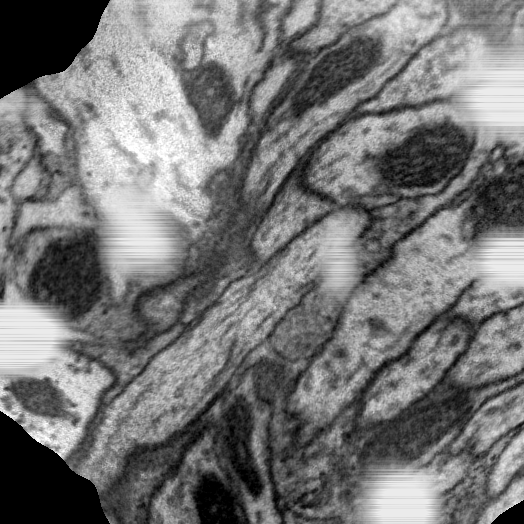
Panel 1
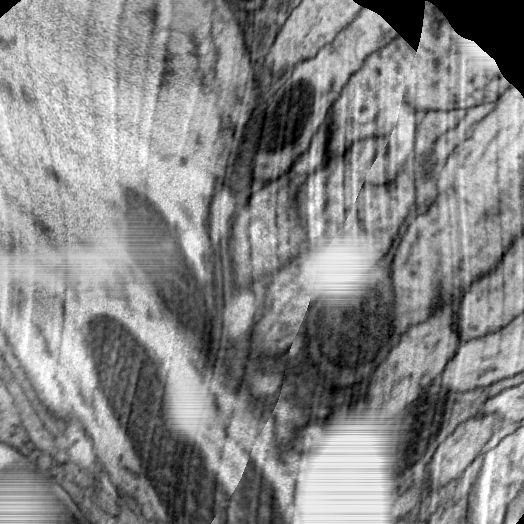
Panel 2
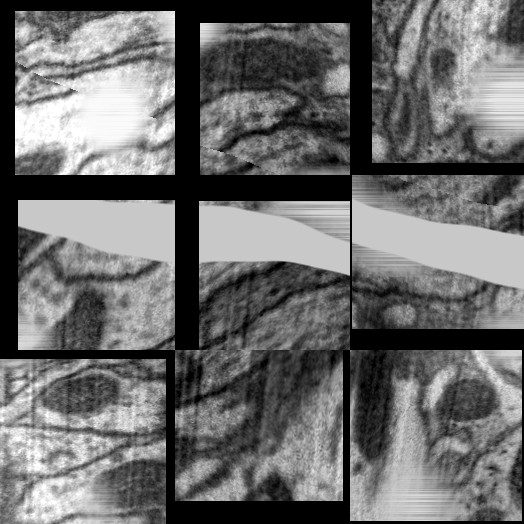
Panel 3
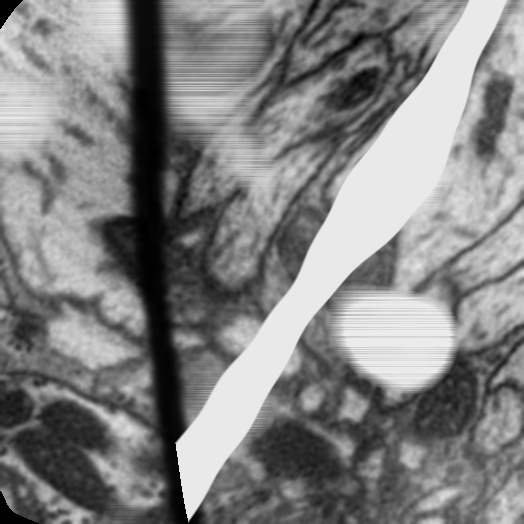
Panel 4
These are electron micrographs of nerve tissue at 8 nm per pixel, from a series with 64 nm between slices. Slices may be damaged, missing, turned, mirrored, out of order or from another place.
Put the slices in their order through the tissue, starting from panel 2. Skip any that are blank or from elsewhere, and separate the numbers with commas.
2, 4, 3, 1

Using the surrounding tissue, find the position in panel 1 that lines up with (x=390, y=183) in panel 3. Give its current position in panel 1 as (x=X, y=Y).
(x=256, y=349)

